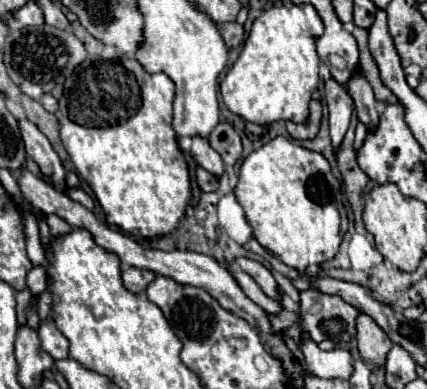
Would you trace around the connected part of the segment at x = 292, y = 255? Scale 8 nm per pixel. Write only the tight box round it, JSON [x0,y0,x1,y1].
[233,137,341,271]

